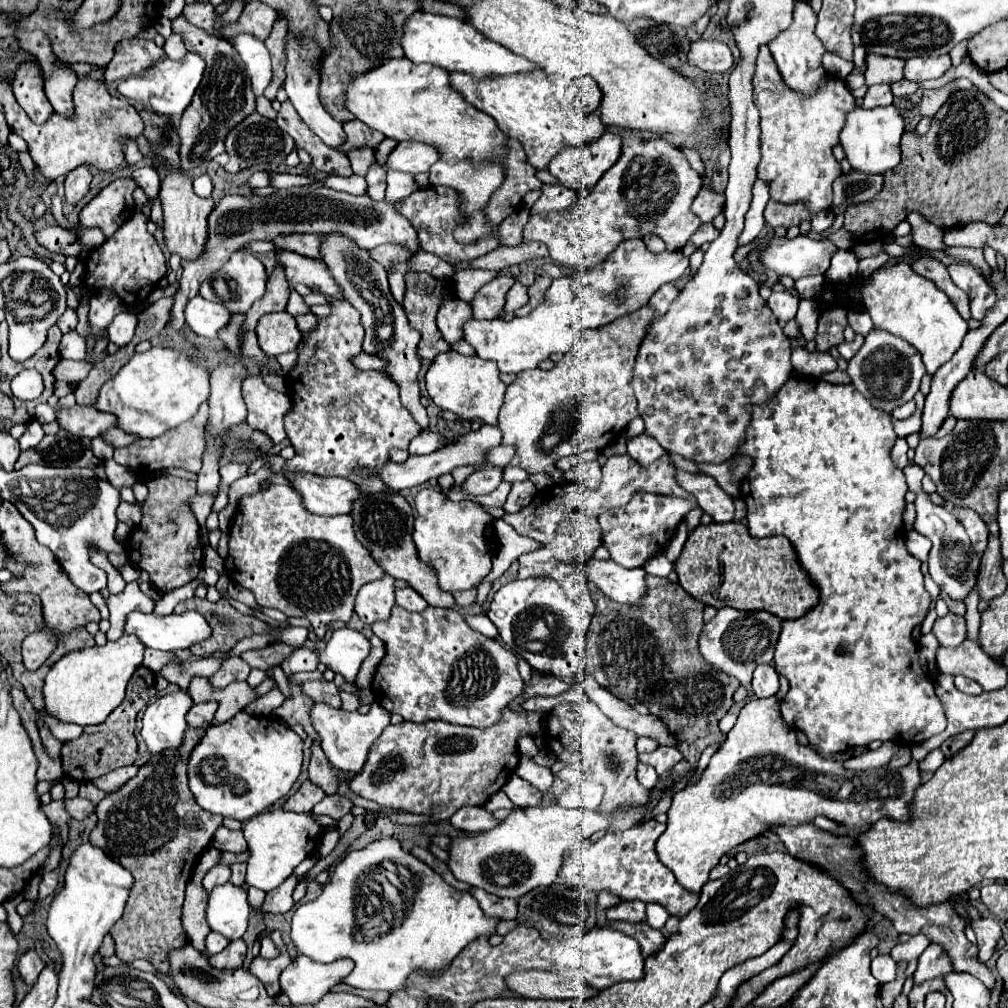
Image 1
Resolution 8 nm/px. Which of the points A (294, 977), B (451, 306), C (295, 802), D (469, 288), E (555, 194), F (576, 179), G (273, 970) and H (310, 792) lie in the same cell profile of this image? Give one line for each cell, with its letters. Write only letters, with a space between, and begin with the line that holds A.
A
B
C H
D
E
F
G

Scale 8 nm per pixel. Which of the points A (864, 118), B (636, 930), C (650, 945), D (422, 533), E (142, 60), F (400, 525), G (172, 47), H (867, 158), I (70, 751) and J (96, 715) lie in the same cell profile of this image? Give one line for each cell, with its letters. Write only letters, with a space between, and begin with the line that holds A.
A H
B C
D
E
F
G
I
J

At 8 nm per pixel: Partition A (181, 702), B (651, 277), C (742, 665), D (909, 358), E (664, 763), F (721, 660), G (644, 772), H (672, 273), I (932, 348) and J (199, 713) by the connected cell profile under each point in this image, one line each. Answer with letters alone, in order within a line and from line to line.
A
B H
C F
D
E
G
I
J

